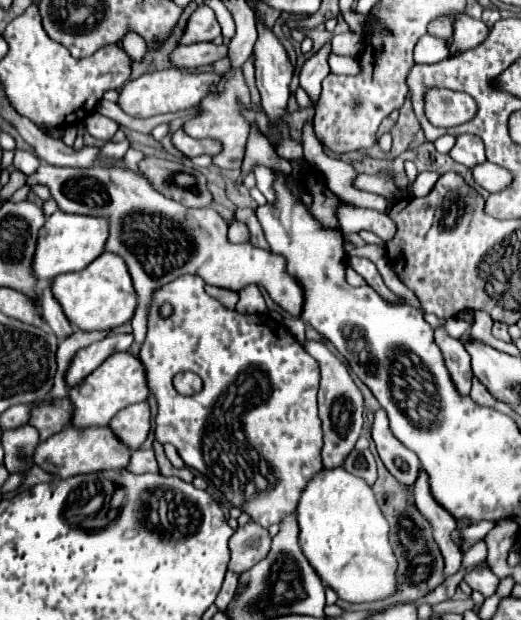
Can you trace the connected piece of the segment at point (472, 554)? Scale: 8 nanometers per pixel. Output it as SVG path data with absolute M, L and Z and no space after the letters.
M476 542L472 548L468 548L468 550L464 552L462 566L464 566L464 568L476 566L476 564L484 558L484 552L486 552L486 544L484 544L484 542Z

